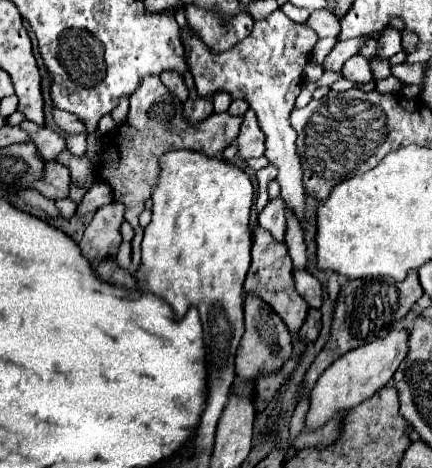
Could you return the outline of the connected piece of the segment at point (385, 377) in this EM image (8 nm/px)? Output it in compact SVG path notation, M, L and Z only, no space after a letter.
M401 329L401 331L391 331L387 337L379 337L373 339L371 343L365 343L349 353L345 353L343 357L339 357L315 383L313 391L311 391L311 409L307 413L307 423L311 423L311 427L319 427L319 423L323 423L323 419L331 419L331 415L335 415L335 411L347 411L353 409L355 405L359 405L363 399L369 399L371 393L377 393L381 387L385 387L399 363L407 357L409 353L409 331Z

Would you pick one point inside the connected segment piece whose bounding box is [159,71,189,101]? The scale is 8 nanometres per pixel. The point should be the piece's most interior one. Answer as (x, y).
(172, 79)

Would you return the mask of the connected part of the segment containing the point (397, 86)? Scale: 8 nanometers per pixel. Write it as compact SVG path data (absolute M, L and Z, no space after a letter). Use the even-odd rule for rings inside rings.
M390 75L383 82L376 82L376 90L380 93L393 93L398 92L401 89L401 85L403 88L403 83L393 75Z

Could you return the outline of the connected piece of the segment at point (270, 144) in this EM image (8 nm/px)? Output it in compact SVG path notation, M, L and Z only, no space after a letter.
M277 9L267 19L257 21L247 39L243 39L241 43L223 53L211 53L209 47L199 39L199 35L191 31L189 25L185 25L181 39L185 45L187 65L195 79L199 95L227 91L233 95L233 99L245 99L257 113L259 127L267 137L265 157L279 169L277 183L281 185L281 197L295 211L295 215L303 219L305 213L305 191L301 183L303 171L299 155L295 151L297 133L289 123L289 115L295 107L295 99L301 93L303 65L311 57L311 51L317 43L315 31L307 25L305 27L297 25L281 9Z

